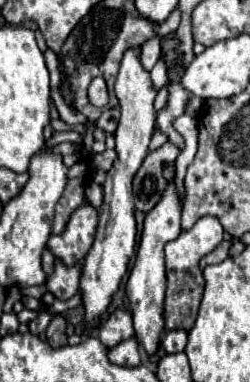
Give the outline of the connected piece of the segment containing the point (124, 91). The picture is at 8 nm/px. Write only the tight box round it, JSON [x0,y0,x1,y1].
[80,48,156,326]

